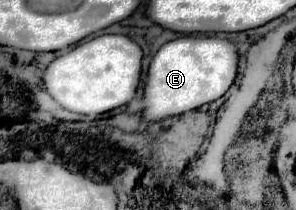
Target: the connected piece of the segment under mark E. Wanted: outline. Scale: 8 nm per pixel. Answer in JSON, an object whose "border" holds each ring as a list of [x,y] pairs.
{"border":[[[182,35],[168,41],[150,63],[142,117],[146,121],[160,121],[198,109],[204,103],[212,103],[230,89],[236,73],[238,49],[230,39],[220,39],[216,35]]]}

